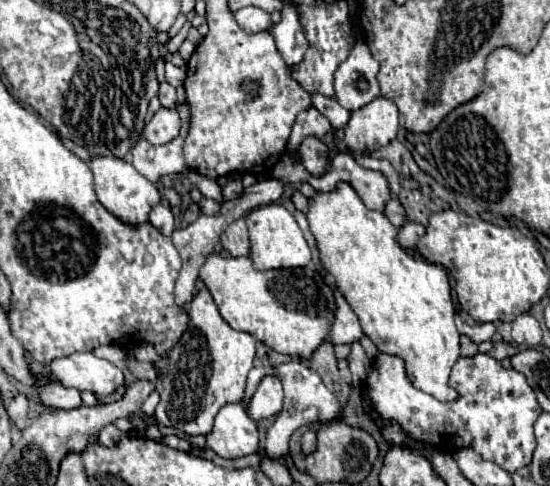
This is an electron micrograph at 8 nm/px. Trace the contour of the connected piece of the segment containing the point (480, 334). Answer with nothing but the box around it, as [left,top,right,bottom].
[456,317,496,343]

